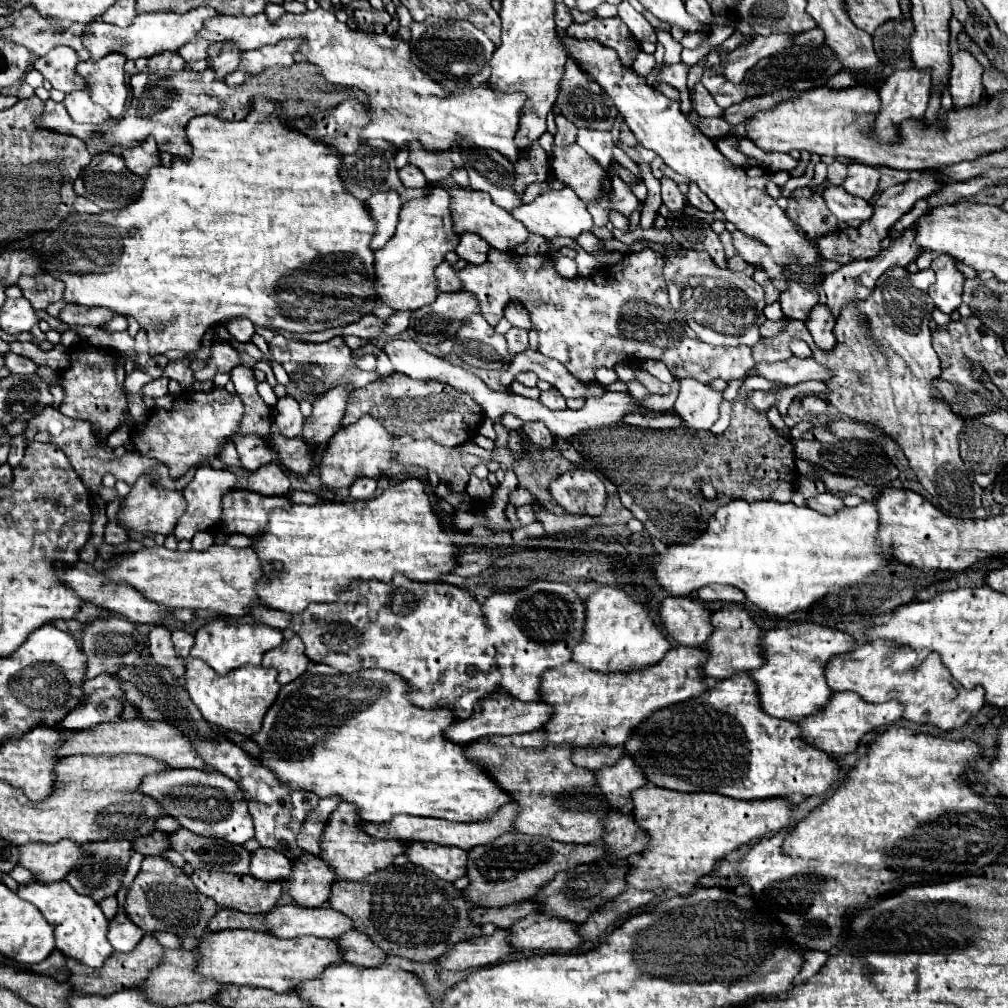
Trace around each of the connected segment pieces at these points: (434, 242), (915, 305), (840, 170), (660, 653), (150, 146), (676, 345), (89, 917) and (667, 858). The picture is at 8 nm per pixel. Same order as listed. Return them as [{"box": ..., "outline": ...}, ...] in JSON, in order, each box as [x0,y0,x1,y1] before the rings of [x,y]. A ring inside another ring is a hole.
[{"box":[375,186,459,310],"outline":[[[427,186],[425,198],[415,198],[413,202],[407,202],[399,214],[399,224],[395,236],[375,252],[375,276],[377,276],[377,302],[387,304],[393,310],[417,310],[433,298],[437,298],[437,278],[435,278],[435,268],[445,262],[445,254],[457,248],[459,236],[453,230],[453,218],[451,218],[451,196],[443,186]]]},{"box":[786,266,983,518],"outline":[[[891,266],[879,278],[875,290],[867,300],[857,300],[843,306],[835,322],[837,344],[829,352],[820,351],[804,322],[790,320],[786,332],[791,330],[793,338],[804,340],[812,350],[812,357],[833,370],[835,376],[829,382],[825,382],[829,386],[827,400],[831,400],[831,404],[849,418],[873,424],[875,428],[891,436],[895,442],[899,442],[913,472],[917,474],[923,488],[937,500],[937,506],[951,516],[971,518],[973,512],[981,506],[983,490],[975,482],[973,472],[965,466],[965,462],[959,456],[959,434],[963,430],[963,420],[951,410],[949,402],[943,402],[939,396],[935,396],[935,392],[929,386],[929,382],[939,376],[939,358],[931,346],[929,332],[929,320],[935,310],[933,300],[929,298],[929,286],[933,284],[933,280],[935,274],[931,270],[919,270],[917,274],[911,274],[907,268]],[[859,318],[867,320],[865,326],[859,324]]]},{"box":[827,162,847,184],"outline":[[[833,162],[829,166],[829,172],[827,172],[827,180],[831,180],[833,184],[841,184],[845,180],[845,170],[847,170],[847,164],[841,164],[841,162]]]},{"box":[573,586,671,672],"outline":[[[603,586],[589,598],[585,598],[585,606],[585,636],[573,650],[575,662],[581,662],[591,670],[615,672],[657,664],[671,650],[671,642],[665,638],[663,630],[651,620],[649,610],[627,592],[613,586]]]},{"box":[121,138,161,176],"outline":[[[145,138],[143,142],[139,142],[131,148],[123,148],[121,156],[125,158],[127,168],[139,176],[145,176],[149,172],[149,168],[161,164],[159,148],[157,148],[157,142],[153,142],[153,138]]]},{"box":[459,248,755,382],"outline":[[[647,248],[647,250],[643,250],[643,252],[629,252],[629,254],[625,254],[625,256],[621,258],[621,262],[617,262],[615,266],[607,266],[607,268],[595,272],[593,276],[577,276],[577,278],[567,280],[567,278],[563,278],[563,276],[557,274],[557,270],[553,268],[553,264],[547,262],[545,256],[519,256],[519,254],[515,254],[515,252],[491,250],[485,264],[481,264],[481,266],[465,266],[465,268],[459,272],[459,278],[463,280],[463,288],[469,290],[469,292],[473,292],[473,294],[479,298],[479,302],[481,302],[481,314],[483,314],[483,318],[485,318],[491,326],[497,326],[497,322],[503,318],[503,308],[505,308],[505,304],[507,304],[509,300],[515,300],[515,298],[517,298],[519,302],[523,302],[523,306],[525,306],[525,308],[529,310],[529,314],[531,314],[533,326],[539,330],[539,350],[541,350],[545,356],[551,356],[551,358],[559,360],[571,374],[575,374],[575,376],[577,376],[579,380],[583,380],[583,382],[591,382],[591,380],[595,378],[595,370],[601,368],[601,366],[605,366],[605,368],[615,368],[615,366],[621,364],[621,362],[641,362],[641,360],[659,360],[659,362],[663,362],[663,364],[673,372],[673,376],[677,376],[679,380],[681,380],[681,378],[693,378],[693,380],[699,380],[699,382],[713,382],[715,378],[721,378],[721,380],[725,380],[725,382],[731,382],[731,380],[743,378],[743,376],[755,366],[751,348],[749,348],[749,346],[739,346],[739,348],[709,346],[709,344],[701,342],[701,340],[697,338],[697,334],[695,334],[689,326],[685,326],[685,322],[675,320],[675,318],[673,318],[673,308],[669,306],[669,298],[667,298],[667,290],[665,290],[665,280],[663,280],[663,274],[661,274],[663,268],[665,268],[665,258],[661,258],[659,252]],[[609,268],[617,268],[619,272],[611,274]]]},{"box":[17,880,113,968],"outline":[[[35,880],[35,882],[21,884],[17,894],[19,894],[19,898],[37,906],[39,912],[47,918],[47,922],[55,928],[55,946],[67,958],[73,958],[87,966],[99,968],[111,956],[113,946],[107,940],[109,920],[101,912],[99,904],[93,902],[93,898],[85,898],[85,896],[77,894],[69,886],[69,882],[61,880],[61,882],[53,882],[53,884],[43,884],[43,882]]]},{"box":[627,786,793,894],"outline":[[[643,786],[631,794],[637,824],[649,832],[651,842],[643,858],[633,864],[627,882],[639,890],[675,890],[689,894],[695,882],[713,872],[715,864],[733,850],[789,826],[793,806],[785,798],[773,802],[737,802],[721,794],[681,794],[657,786]]]}]

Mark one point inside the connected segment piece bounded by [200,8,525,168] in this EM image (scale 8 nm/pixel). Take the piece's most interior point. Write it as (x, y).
(408, 104)

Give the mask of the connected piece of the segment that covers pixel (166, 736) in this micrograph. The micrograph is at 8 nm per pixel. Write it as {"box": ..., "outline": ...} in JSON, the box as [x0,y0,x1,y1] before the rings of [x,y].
{"box":[59,720,207,770],"outline":[[[121,720],[121,722],[107,722],[95,726],[91,730],[73,732],[65,746],[59,752],[61,756],[73,754],[147,754],[157,760],[167,762],[173,768],[197,768],[207,770],[203,758],[193,750],[193,740],[171,722],[155,722],[155,720]]]}

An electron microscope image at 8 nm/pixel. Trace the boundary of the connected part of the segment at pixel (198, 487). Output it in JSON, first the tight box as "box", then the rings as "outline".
{"box":[173,466,237,540],"outline":[[[199,466],[193,480],[183,488],[185,500],[187,500],[187,510],[185,514],[179,518],[173,534],[183,540],[191,540],[195,532],[201,530],[211,530],[213,524],[217,524],[221,520],[223,514],[223,496],[229,494],[233,488],[237,486],[237,476],[231,470],[215,470],[211,466]]]}

